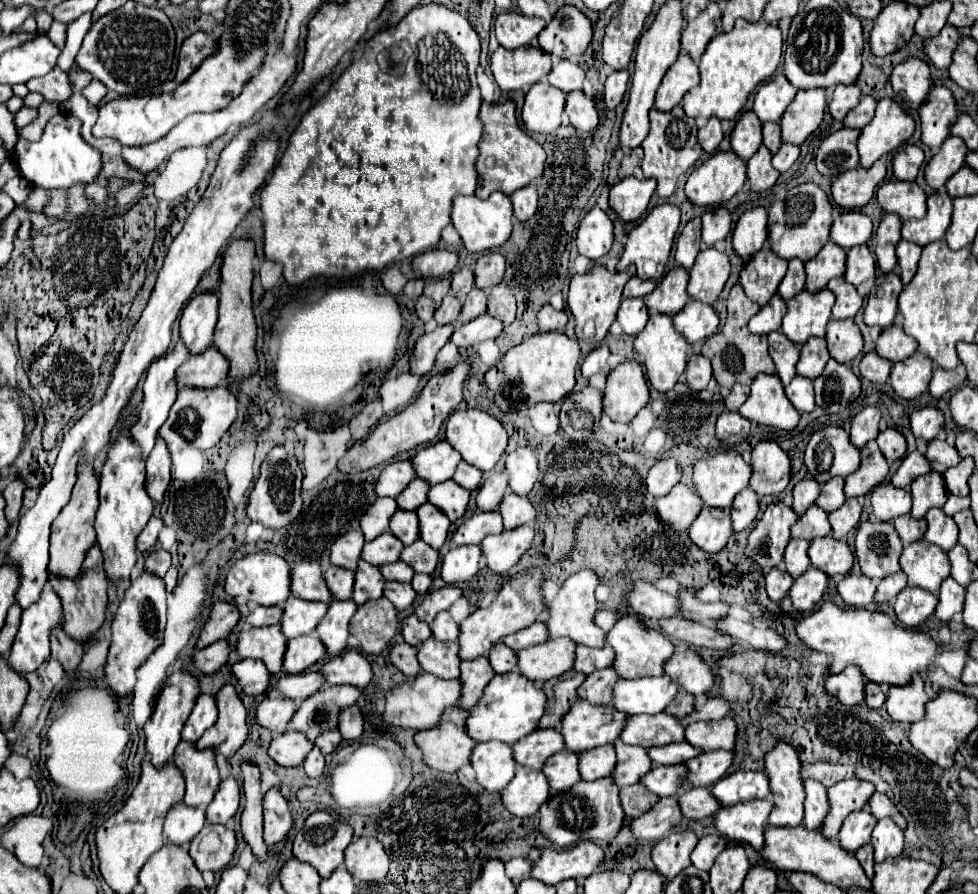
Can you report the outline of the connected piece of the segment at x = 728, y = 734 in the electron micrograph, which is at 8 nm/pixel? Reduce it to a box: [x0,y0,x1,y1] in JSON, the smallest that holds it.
[686,716,738,752]

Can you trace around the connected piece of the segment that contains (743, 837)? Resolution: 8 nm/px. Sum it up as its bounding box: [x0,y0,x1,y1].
[714,800,772,850]

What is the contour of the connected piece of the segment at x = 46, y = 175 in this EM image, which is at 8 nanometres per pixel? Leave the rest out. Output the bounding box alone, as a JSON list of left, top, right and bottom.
[14,114,100,190]

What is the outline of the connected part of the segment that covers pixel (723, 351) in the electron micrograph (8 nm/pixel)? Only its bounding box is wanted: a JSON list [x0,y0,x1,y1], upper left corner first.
[702,284,774,388]

